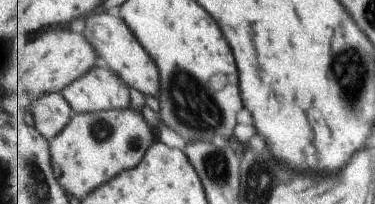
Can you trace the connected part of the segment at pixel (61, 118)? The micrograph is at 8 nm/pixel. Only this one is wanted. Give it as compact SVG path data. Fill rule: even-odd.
M45 93L27 102L25 107L29 120L51 142L75 115L73 107L61 93Z

